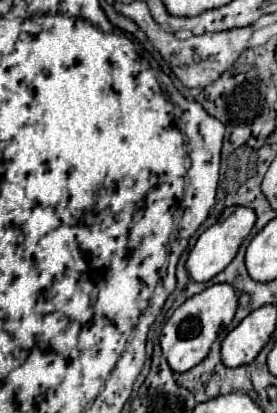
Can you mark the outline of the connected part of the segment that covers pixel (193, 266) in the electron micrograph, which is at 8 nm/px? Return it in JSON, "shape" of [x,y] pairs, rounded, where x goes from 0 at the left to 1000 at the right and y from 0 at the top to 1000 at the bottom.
{"shape":[[[816,501],[809,516],[787,525],[787,535],[715,574],[708,593],[679,613],[671,651],[679,651],[686,671],[715,685],[744,685],[773,666],[787,666],[801,651],[816,651],[830,642],[830,632],[845,627],[845,617],[859,613],[874,584],[903,569],[917,535],[924,535],[924,521],[903,501]]]}

